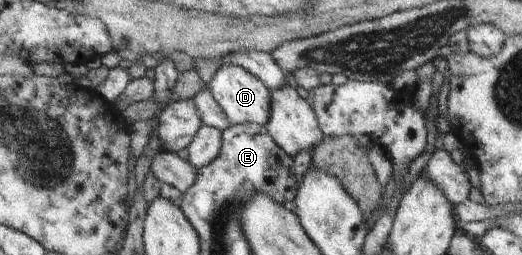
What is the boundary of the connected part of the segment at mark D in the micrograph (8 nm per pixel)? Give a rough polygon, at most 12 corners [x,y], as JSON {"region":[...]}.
{"region":[[225,64],[207,88],[232,126],[267,125],[270,91]]}

